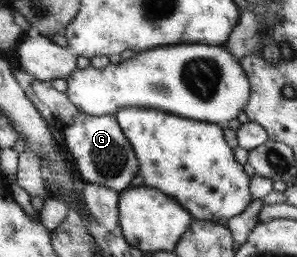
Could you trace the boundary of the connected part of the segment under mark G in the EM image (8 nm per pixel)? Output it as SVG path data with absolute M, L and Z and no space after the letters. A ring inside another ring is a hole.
M79 111L61 137L66 152L73 158L74 167L79 171L78 175L87 184L102 185L121 193L129 189L131 180L139 175L140 164L135 149L115 115L89 115Z

